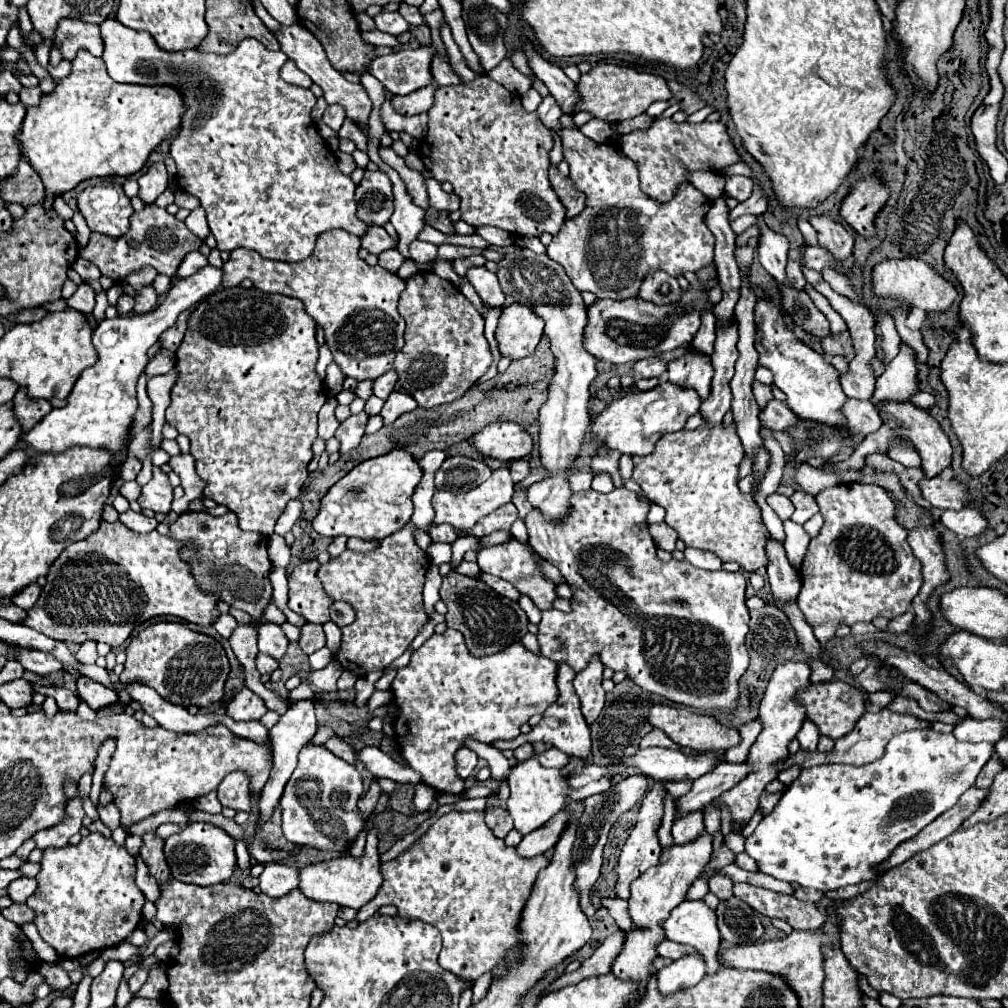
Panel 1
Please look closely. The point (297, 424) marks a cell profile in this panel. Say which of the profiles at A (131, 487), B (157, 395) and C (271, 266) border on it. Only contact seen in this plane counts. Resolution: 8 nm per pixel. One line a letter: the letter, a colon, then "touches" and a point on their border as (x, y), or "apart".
A: apart
B: touches (170, 396)
C: touches (292, 297)

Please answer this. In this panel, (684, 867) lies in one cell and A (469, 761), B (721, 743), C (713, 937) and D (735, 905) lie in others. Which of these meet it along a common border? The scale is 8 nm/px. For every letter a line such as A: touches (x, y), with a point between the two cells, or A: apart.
A: apart
B: apart
C: touches (669, 917)
D: apart

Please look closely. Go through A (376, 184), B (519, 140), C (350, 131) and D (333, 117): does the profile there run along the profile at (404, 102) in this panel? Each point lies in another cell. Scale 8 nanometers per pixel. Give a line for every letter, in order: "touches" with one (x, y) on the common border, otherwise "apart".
A: apart
B: touches (433, 99)
C: apart
D: apart

